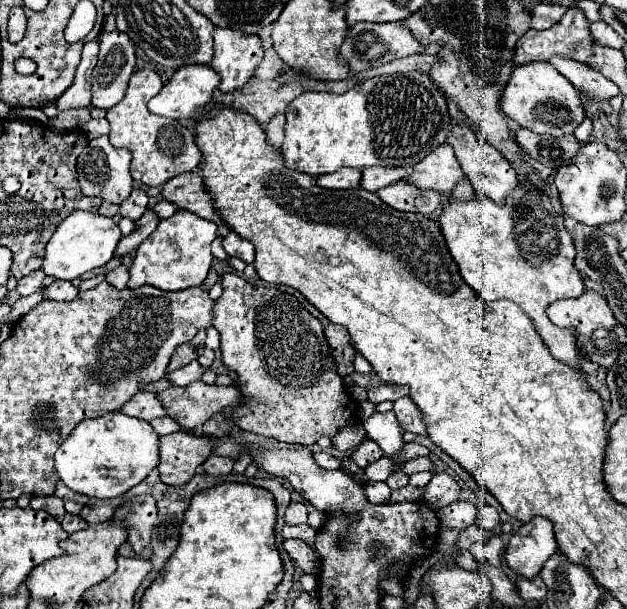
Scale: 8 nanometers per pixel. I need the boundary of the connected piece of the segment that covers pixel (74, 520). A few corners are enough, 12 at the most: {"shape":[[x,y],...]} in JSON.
{"shape":[[65,515],[61,527],[71,535],[85,529],[87,523],[79,515]]}

